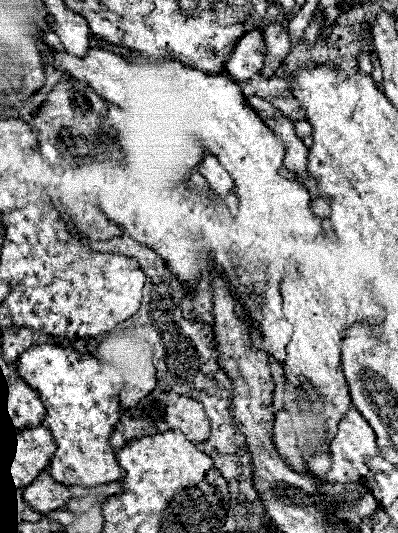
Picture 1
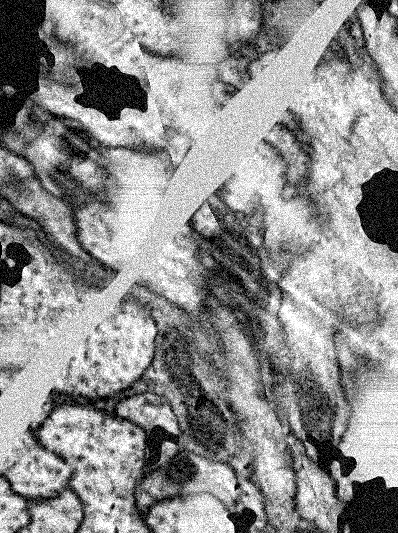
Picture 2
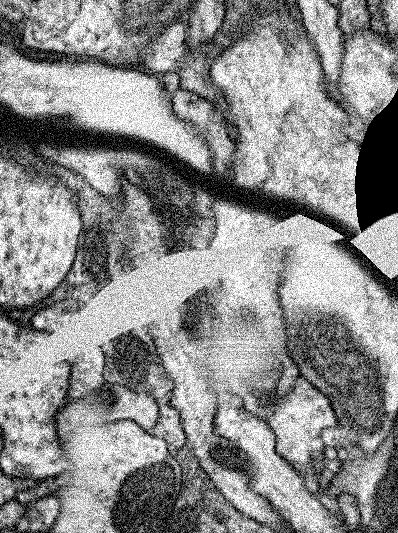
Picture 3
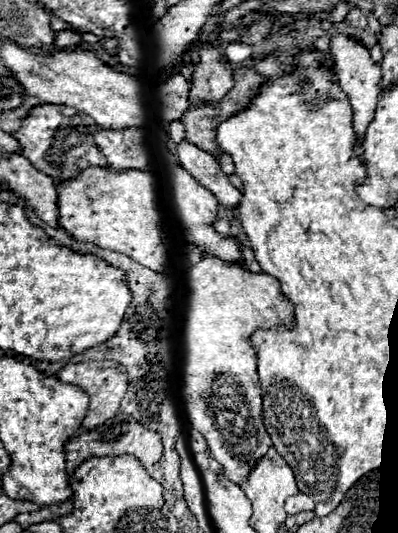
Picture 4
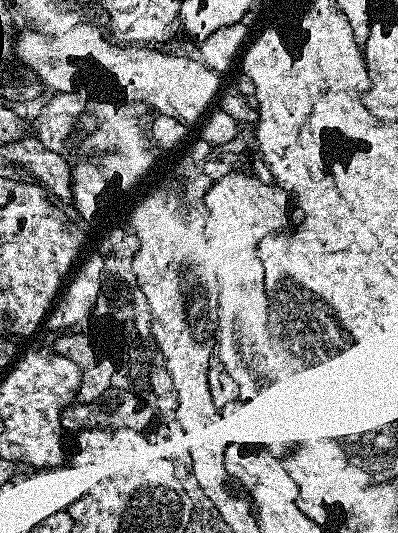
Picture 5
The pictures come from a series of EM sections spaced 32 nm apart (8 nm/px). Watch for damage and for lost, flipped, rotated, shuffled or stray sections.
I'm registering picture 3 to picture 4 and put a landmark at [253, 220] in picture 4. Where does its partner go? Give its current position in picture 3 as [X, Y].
[242, 177]

